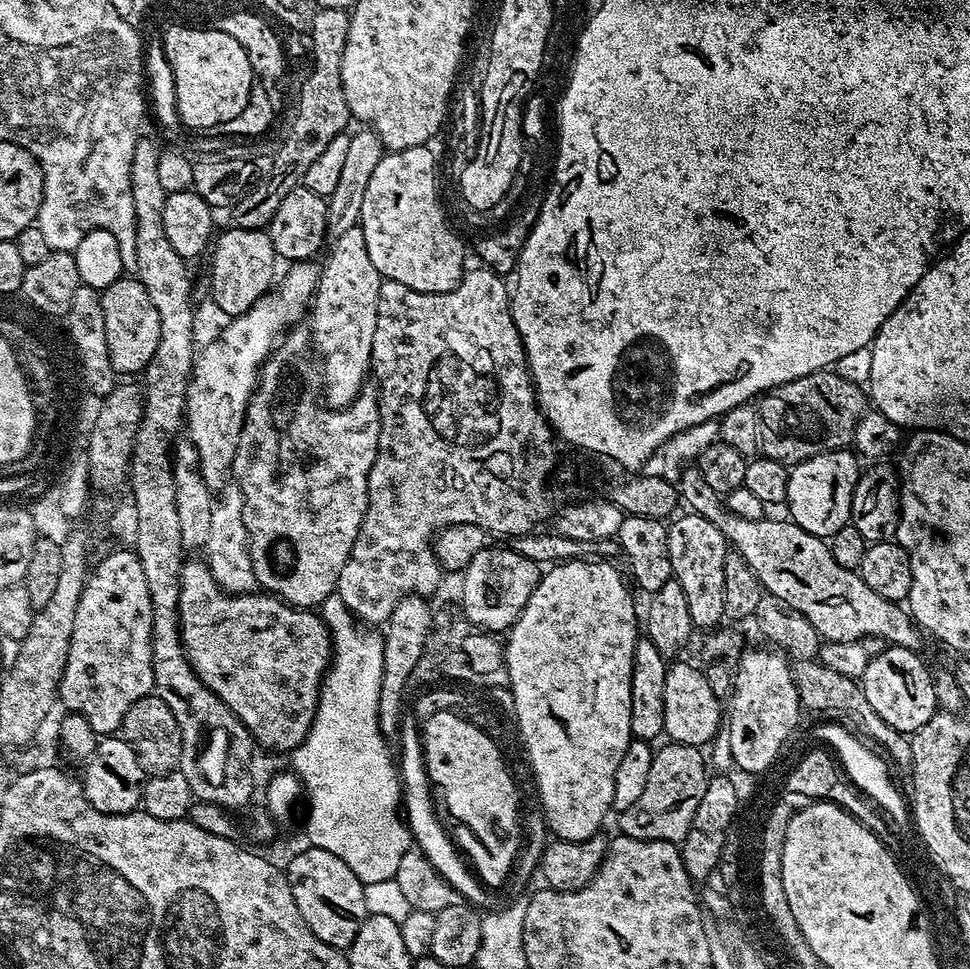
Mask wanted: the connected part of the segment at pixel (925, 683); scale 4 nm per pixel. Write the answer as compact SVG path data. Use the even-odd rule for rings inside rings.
M890 646L869 659L862 677L866 702L874 706L878 718L894 726L894 730L905 734L914 734L919 728L926 726L926 722L930 722L930 718L938 710L932 681L933 673L930 668L928 672L927 666L919 660L920 658L909 648Z

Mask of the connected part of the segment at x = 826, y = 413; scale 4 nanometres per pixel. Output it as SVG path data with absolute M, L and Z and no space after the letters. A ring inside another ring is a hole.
M831 370L806 374L770 388L758 400L760 452L789 466L823 452L838 452L852 444L852 430L866 410L866 392Z

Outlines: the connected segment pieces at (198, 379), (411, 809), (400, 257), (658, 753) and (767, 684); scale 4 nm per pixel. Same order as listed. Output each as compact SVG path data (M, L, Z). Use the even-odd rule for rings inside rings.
M302 260L291 265L288 273L281 275L275 281L274 287L265 296L258 298L250 310L241 316L233 316L221 328L217 337L209 345L201 347L192 363L192 377L186 390L184 402L183 427L187 430L186 439L197 448L197 462L206 486L211 490L224 487L232 471L232 463L236 457L238 438L244 425L244 414L248 409L248 402L252 391L256 389L256 382L260 379L260 367L263 366L268 355L274 351L278 341L297 325L303 315L309 313L312 297L316 294L316 287L320 281L319 263L312 260Z
M410 712L401 715L400 756L398 752L398 770L402 785L402 806L409 827L409 833L415 845L427 856L427 860L450 882L455 891L467 902L479 909L486 910L492 905L491 891L485 888L473 871L463 860L455 843L443 828L434 810L432 783L428 777L427 764L424 763L423 743L418 720ZM432 791L432 792L431 792Z
M428 146L407 148L401 152L388 152L381 158L378 166L374 166L374 174L370 174L366 198L362 198L358 227L362 234L366 234L366 251L370 254L370 262L374 262L383 279L402 282L402 286L410 286L410 290L419 292L449 292L464 279L464 244L444 221L441 201L432 186L438 166L436 156L430 149Z
M671 742L661 743L659 747L652 753L650 775L643 793L626 806L626 810L618 813L619 831L630 838L665 840L679 845L694 822L694 813L698 810L698 802L702 802L702 794L706 794L710 769L704 765L700 748Z
M783 655L780 656L748 656L744 661L741 662L740 665L735 665L734 668L732 690L730 693L730 699L727 701L729 704L726 704L726 732L728 728L728 752L730 755L732 755L733 762L736 763L737 766L740 767L744 772L764 772L768 767L771 766L772 763L779 761L781 759L780 751L783 748L783 746L780 744L780 740L790 738L797 731L796 708L798 712L798 697L796 695L796 682L795 679L793 679L794 672L790 667L790 664L788 668L787 662L783 660L785 657Z

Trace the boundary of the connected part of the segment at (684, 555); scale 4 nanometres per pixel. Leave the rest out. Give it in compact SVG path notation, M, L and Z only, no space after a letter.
M691 510L685 513L685 516L677 515L668 524L666 550L670 550L672 579L676 580L678 586L682 586L683 592L686 593L686 603L690 605L693 629L712 630L725 619L723 577L726 554L730 551L730 545L722 530L714 526L714 522L702 518Z

